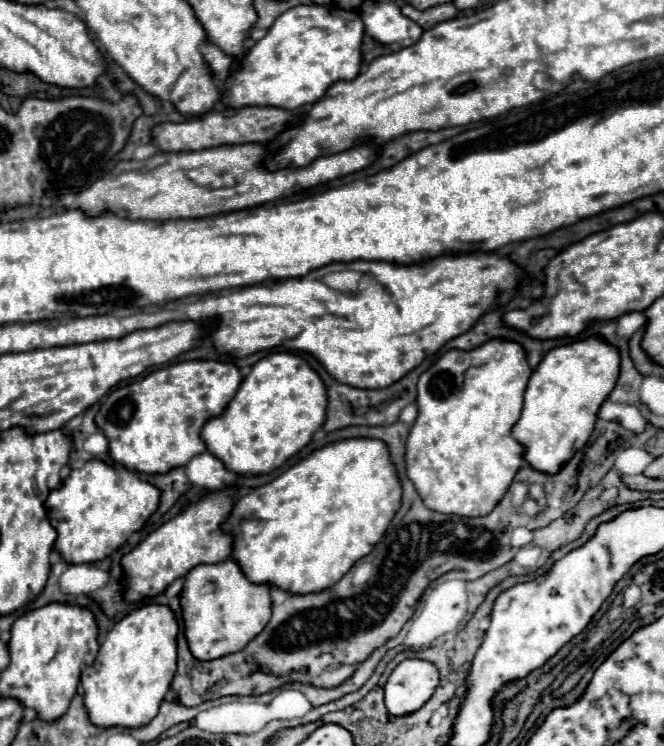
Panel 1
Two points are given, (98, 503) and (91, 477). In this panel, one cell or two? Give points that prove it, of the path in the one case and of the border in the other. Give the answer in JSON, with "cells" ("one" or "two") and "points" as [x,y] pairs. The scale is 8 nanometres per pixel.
{"cells":"one","points":[[94,490]]}

